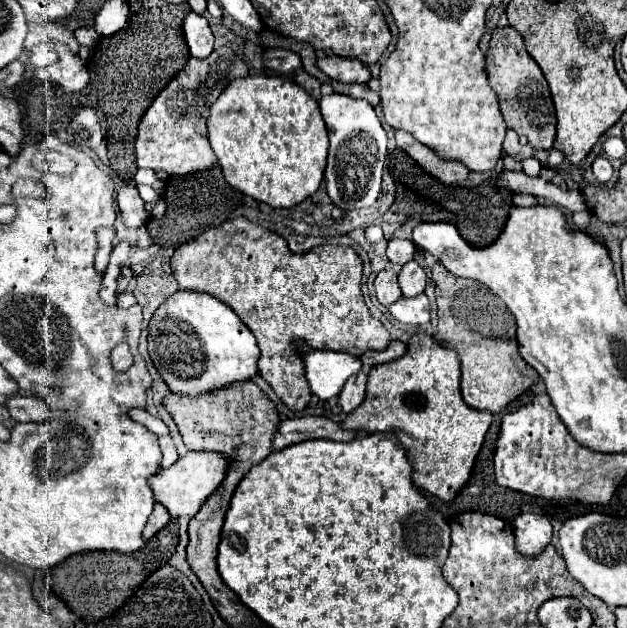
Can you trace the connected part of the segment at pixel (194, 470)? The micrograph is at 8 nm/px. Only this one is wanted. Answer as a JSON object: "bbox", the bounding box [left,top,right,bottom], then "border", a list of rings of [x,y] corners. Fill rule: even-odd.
{"bbox":[150,452,226,518],"border":[[[188,452],[184,458],[178,458],[170,468],[164,468],[150,476],[150,488],[154,492],[154,500],[162,504],[172,518],[188,516],[192,518],[202,502],[218,488],[218,482],[226,476],[226,458],[210,452]]]}

